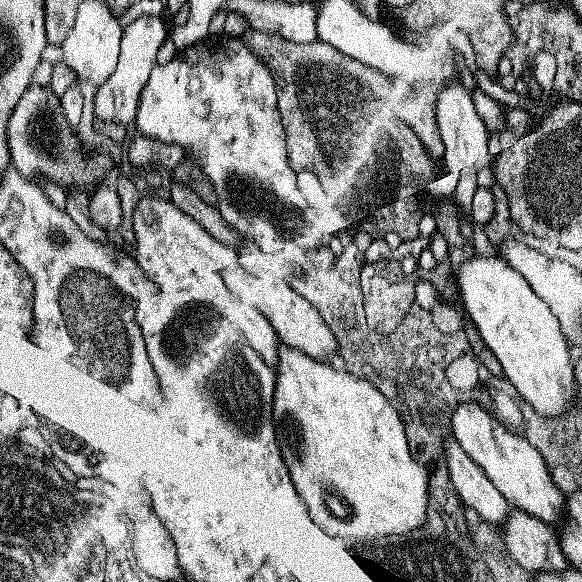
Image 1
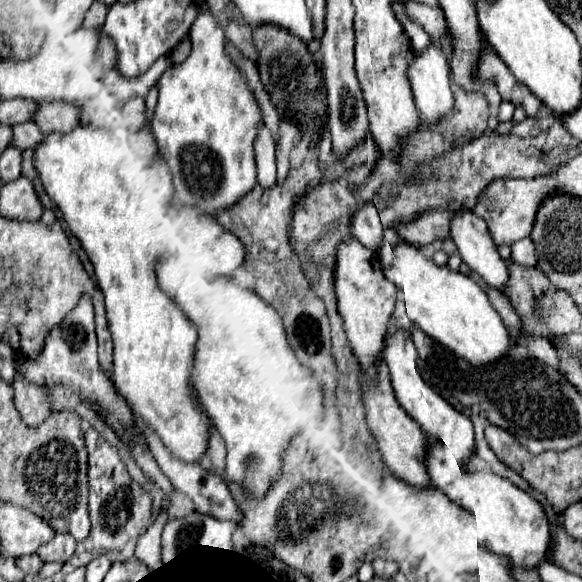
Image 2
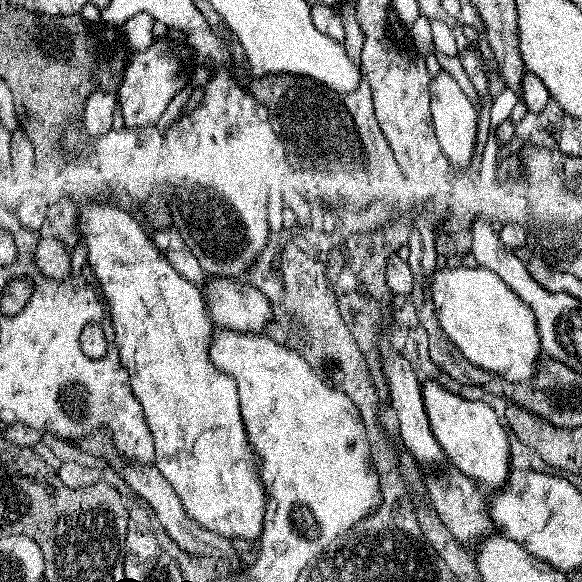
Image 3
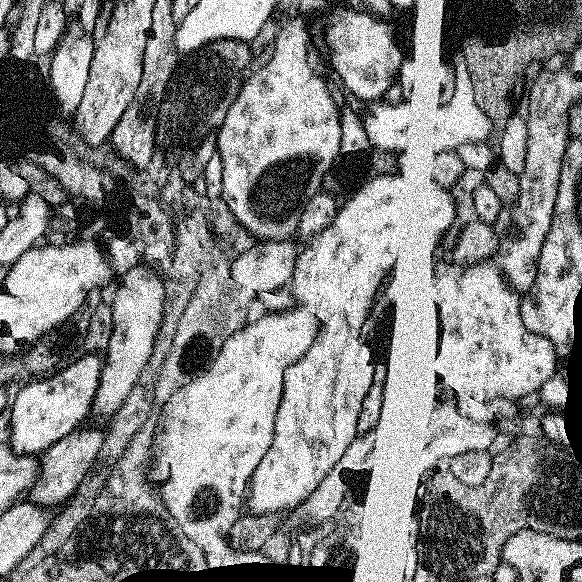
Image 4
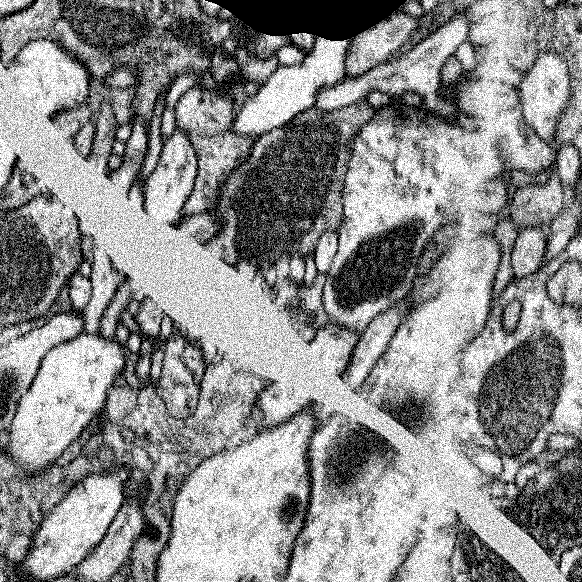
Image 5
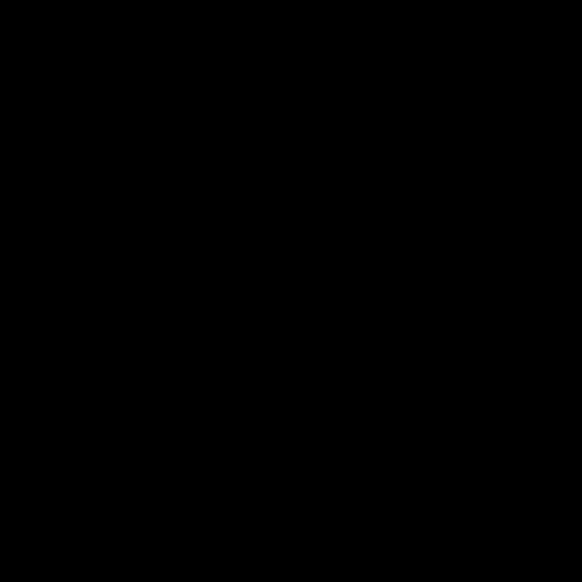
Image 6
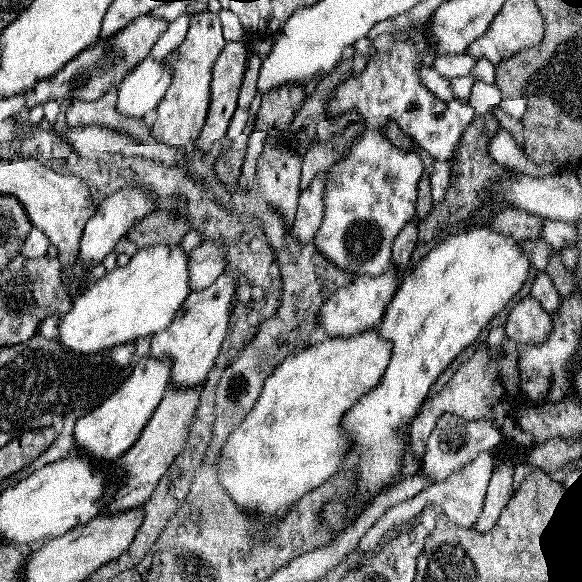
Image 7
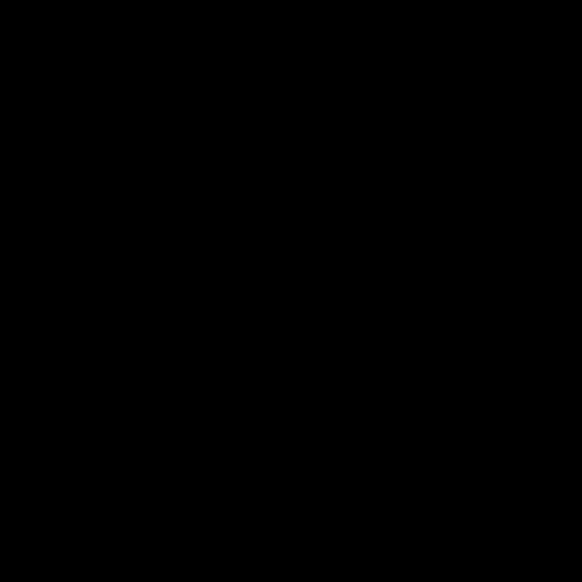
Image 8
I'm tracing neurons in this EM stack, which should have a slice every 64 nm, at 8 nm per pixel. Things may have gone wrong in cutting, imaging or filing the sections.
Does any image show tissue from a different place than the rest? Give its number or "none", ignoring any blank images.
none

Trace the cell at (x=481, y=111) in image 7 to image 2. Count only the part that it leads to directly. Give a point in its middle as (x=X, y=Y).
(x=94, y=18)

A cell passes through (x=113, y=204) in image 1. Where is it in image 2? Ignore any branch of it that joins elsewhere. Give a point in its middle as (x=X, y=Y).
(x=17, y=201)

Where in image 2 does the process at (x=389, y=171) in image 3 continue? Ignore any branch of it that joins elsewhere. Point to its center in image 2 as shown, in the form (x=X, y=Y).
(x=347, y=119)

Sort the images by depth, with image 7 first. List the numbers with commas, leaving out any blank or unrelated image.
7, 2, 4, 3, 5, 1

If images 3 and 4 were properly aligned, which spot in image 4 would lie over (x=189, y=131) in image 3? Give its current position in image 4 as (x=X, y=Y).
(x=321, y=100)

